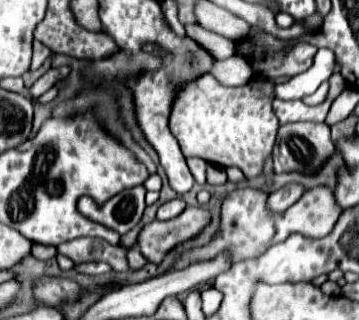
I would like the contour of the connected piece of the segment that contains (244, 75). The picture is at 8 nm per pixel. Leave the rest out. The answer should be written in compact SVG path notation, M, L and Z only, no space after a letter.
M232 55L230 59L218 61L210 73L222 85L246 85L252 79L254 69L252 69L252 63L242 55Z

